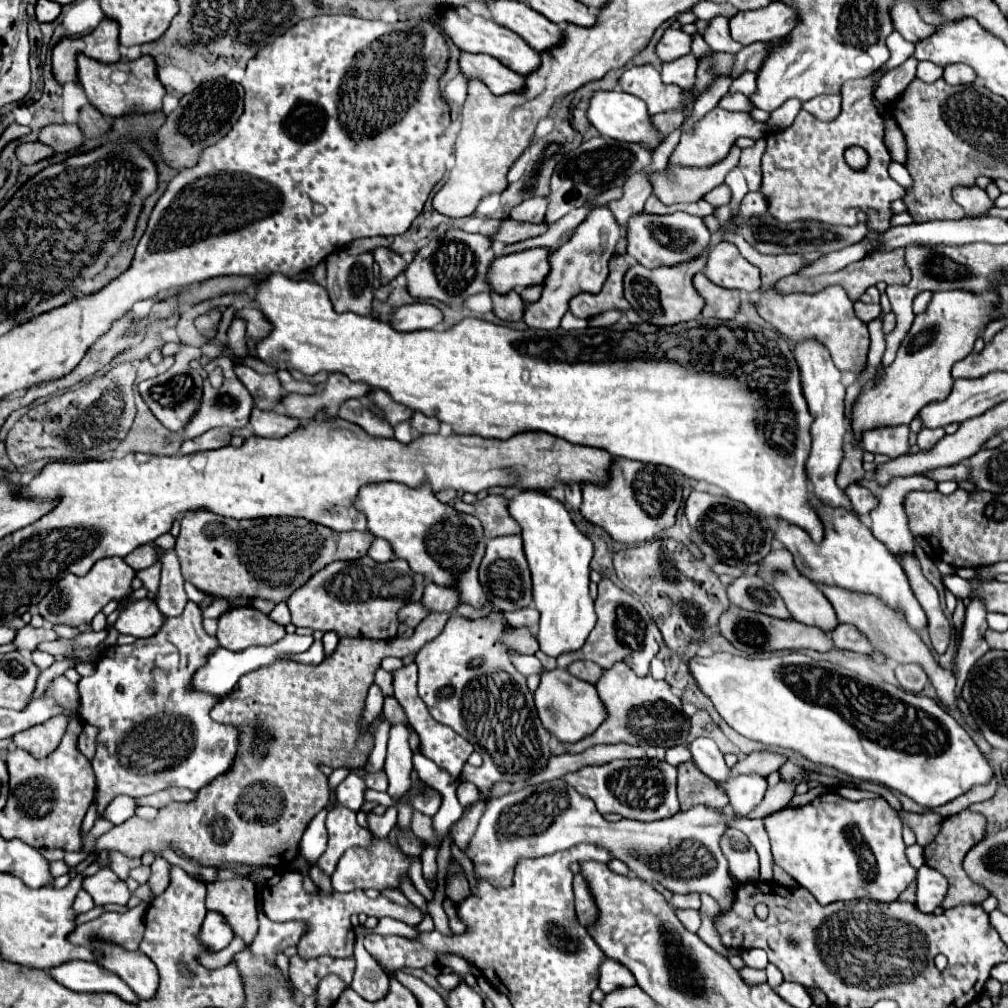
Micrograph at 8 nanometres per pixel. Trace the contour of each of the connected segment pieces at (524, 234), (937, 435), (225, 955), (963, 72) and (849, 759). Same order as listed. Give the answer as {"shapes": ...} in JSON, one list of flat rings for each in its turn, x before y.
{"shapes":[[[503,220,499,230,491,236,491,240,503,242,503,244,515,244,515,242,539,236,545,230,547,230,545,224,517,224,515,220]],[[921,428,919,436,917,436,917,446,919,446,921,450,927,450,927,448,931,450,933,444,939,442,943,436,945,436,945,430,943,430,943,428,935,428,935,430,931,430,931,428]],[[235,938,227,948,223,948,223,950,217,952,217,954,199,952,199,954,197,954,197,962,203,964,205,968,209,968,209,970,213,970,213,968,223,968,223,966,229,964,231,956,233,956,235,952,239,952,239,948,243,948,243,946,245,946,243,940,241,940,241,938]],[[949,64,949,66,945,66,943,78,945,78,947,84,953,84,953,86,955,86,955,84,971,84,971,82,975,82,977,74,975,74,973,68,969,68,969,66]],[[715,652,707,658,695,656,689,660,689,674,693,676,693,680,697,682,697,688,713,702,715,710,719,712,719,716,739,734,763,742,767,746,779,746,779,748,791,748,799,754,803,754,807,760,815,762,815,764,825,764,825,766,833,766,837,770,841,770,843,774,851,776,853,780,867,780,867,782,877,782,883,786,889,786,893,790,899,790,903,794,907,794,909,798,913,798,917,804,927,806,927,808,939,808,951,800,955,800,957,796,965,794,967,790,971,790,977,784,987,784,993,776,993,770,989,766,989,762,985,760,985,756,979,752,979,748,975,746,975,742,971,740,971,736,965,732,965,728,961,728,945,710,941,710,937,706,937,702,933,698,915,694,915,692,905,692,893,684,887,682,873,682,869,678,863,678,851,670,827,664,827,662,815,662,805,654,783,654,783,656,771,656,771,658,743,658,743,656,731,656,729,652]]]}

